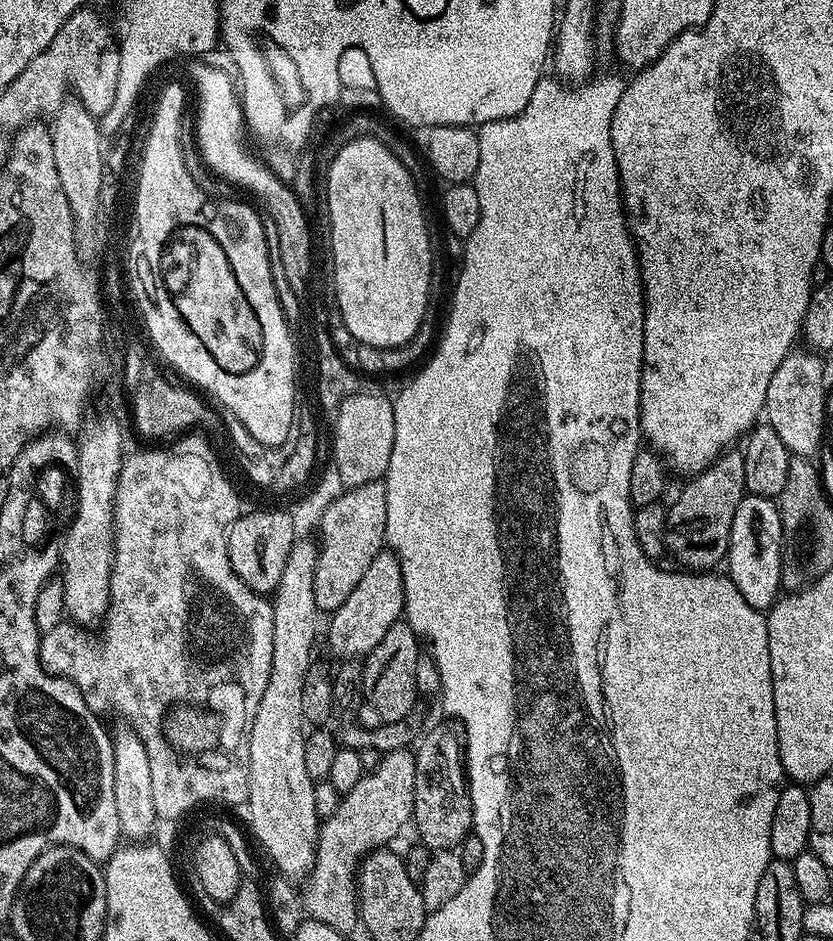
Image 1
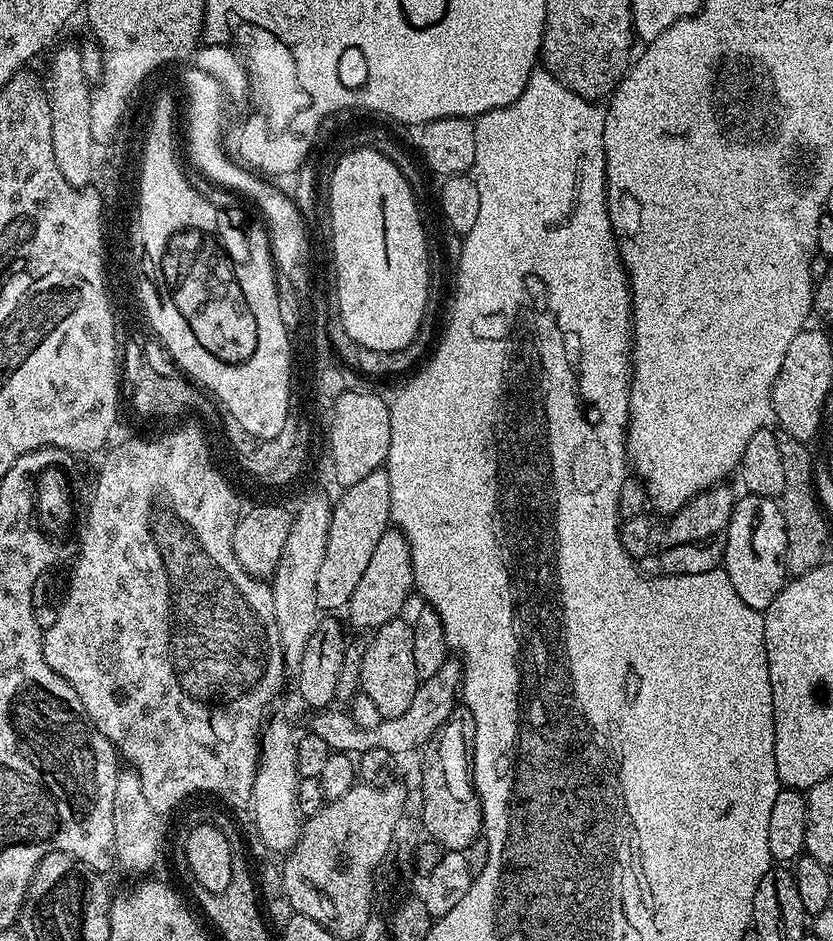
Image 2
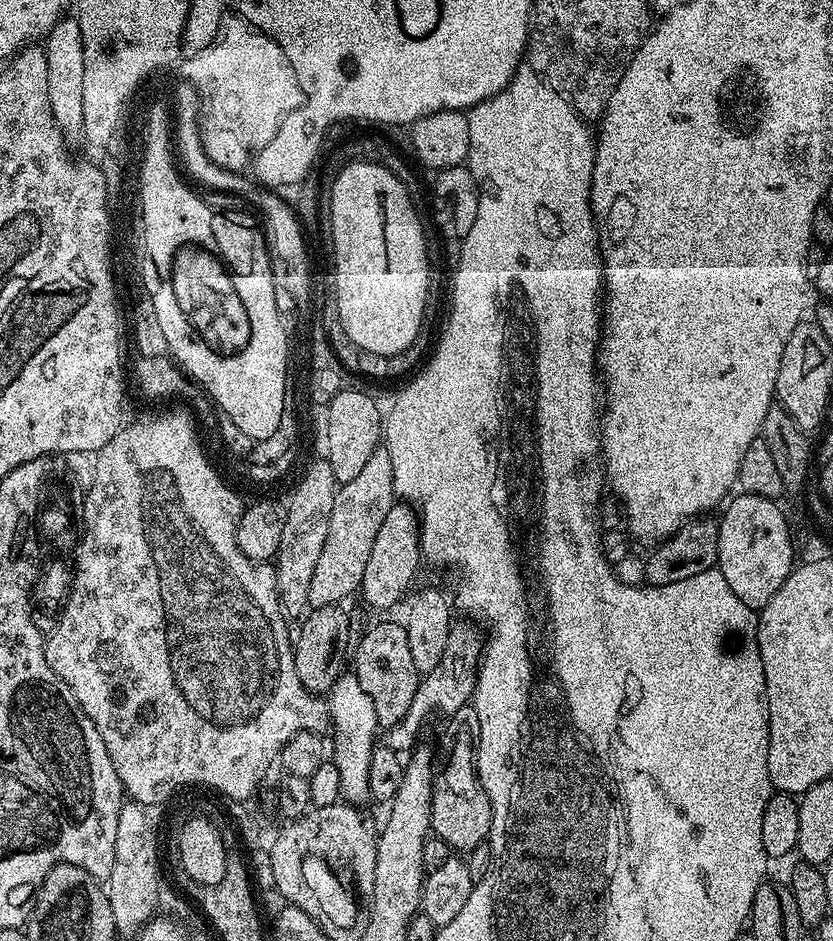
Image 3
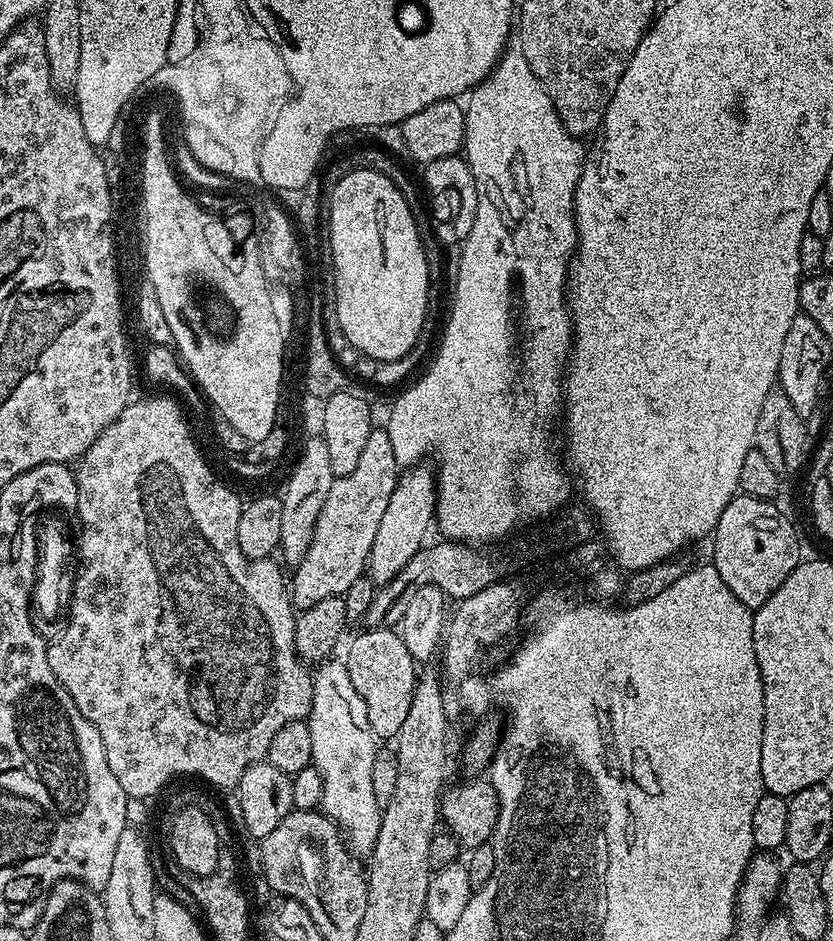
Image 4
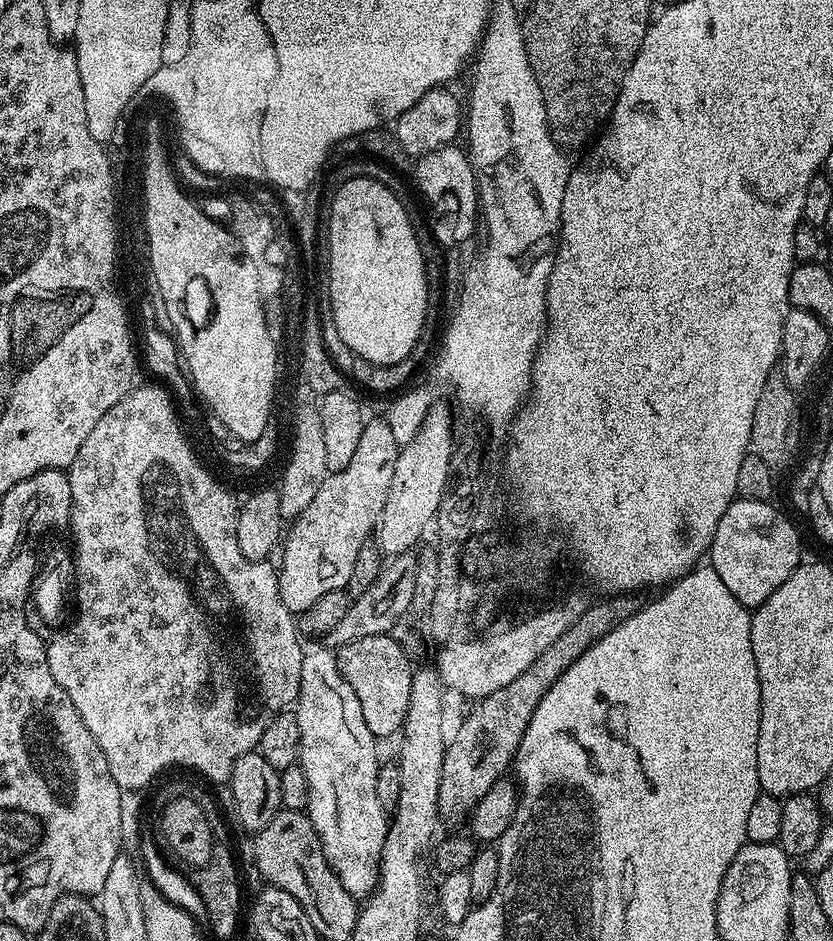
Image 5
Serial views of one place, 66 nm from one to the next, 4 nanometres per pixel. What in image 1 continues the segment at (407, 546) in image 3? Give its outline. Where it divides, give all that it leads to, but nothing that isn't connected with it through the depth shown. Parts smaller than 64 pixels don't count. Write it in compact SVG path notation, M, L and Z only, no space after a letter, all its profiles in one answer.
M381 550L374 558L374 562L370 562L366 574L362 574L362 579L358 582L358 586L354 586L354 590L350 590L350 598L346 598L346 602L342 602L342 606L338 606L335 612L331 613L329 622L326 624L326 632L328 628L328 648L338 658L357 657L364 658L370 650L374 650L374 646L378 646L378 642L382 642L382 638L386 634L386 630L390 630L390 626L394 626L403 617L404 614L404 587L402 586L402 566L398 562L398 558L390 550Z

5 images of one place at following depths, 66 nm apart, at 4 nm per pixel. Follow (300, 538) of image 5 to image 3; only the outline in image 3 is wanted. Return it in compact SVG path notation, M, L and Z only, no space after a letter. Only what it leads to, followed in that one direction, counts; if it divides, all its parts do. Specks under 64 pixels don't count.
M381 446L374 450L374 454L370 454L370 459L366 462L366 467L358 473L358 478L350 478L350 482L337 487L334 510L330 514L330 530L326 534L326 546L322 546L318 566L314 566L314 576L310 578L308 603L312 608L343 605L344 599L359 589L362 574L366 574L366 561L370 558L374 537L397 499L394 490L395 471L396 466L387 447Z

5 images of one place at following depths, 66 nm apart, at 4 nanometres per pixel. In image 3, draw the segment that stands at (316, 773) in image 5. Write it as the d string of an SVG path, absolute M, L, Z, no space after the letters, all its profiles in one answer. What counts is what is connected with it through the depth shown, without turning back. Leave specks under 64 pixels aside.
M341 674L334 683L332 683L332 691L327 693L328 713L332 719L330 725L331 735L336 735L330 740L330 748L336 751L334 763L338 766L338 774L342 778L342 786L340 791L343 799L347 803L355 806L364 806L369 803L370 795L368 787L370 786L370 760L374 745L378 740L378 725L376 715L374 714L374 702L370 702L370 694L366 694L366 690L362 690L362 682L358 682L358 678L354 674Z

